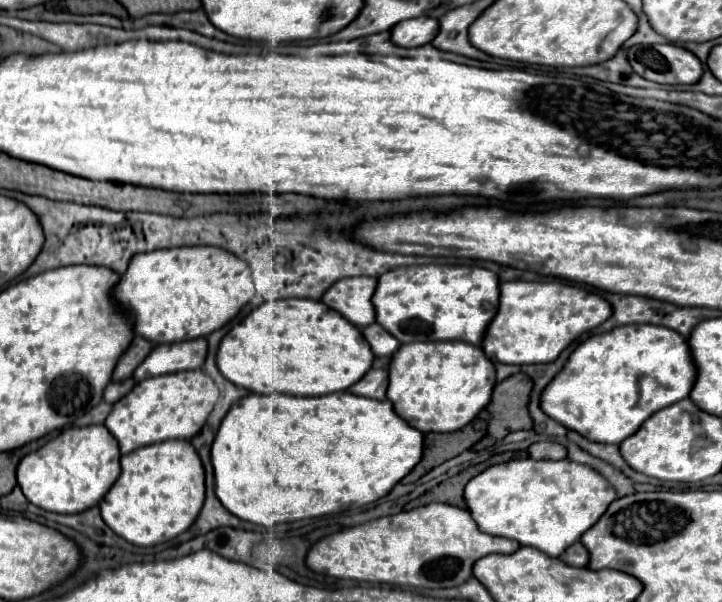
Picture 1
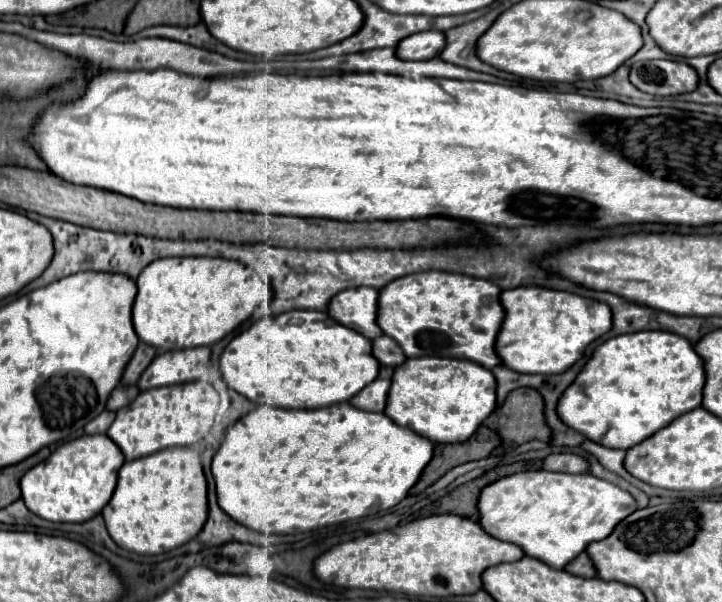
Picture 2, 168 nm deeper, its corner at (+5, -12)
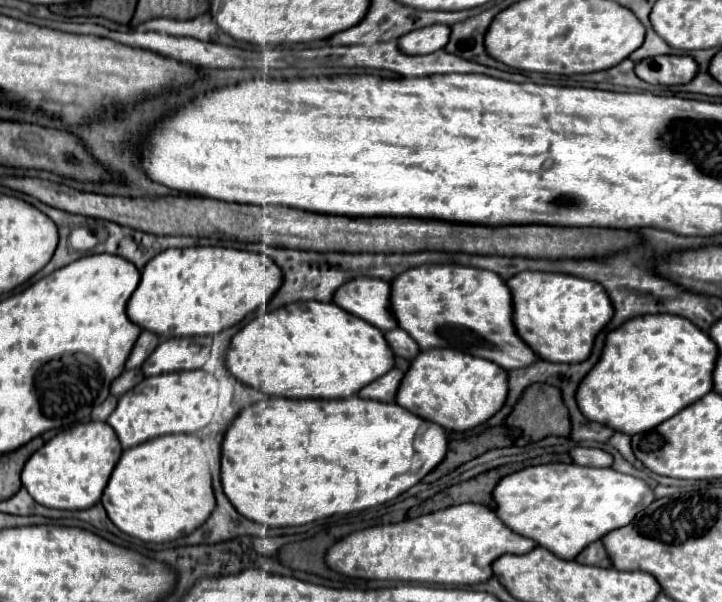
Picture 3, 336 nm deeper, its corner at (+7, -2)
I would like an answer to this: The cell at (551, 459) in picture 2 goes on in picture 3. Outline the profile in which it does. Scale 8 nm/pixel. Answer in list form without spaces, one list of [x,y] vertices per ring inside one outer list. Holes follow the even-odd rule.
[[[573,448],[571,456],[581,466],[595,466],[595,468],[609,468],[613,466],[613,456],[599,448]]]

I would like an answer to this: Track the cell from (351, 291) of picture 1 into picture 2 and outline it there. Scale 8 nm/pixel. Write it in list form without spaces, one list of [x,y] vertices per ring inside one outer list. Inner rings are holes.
[[[349,288],[331,298],[327,312],[335,322],[373,340],[383,334],[377,328],[377,296],[375,288]]]

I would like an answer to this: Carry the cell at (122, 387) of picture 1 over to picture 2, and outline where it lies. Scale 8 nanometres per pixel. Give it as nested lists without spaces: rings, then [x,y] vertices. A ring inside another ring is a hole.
[[[117,386],[115,392],[111,392],[111,396],[109,396],[109,400],[107,400],[107,410],[119,410],[119,408],[123,408],[127,402],[129,402],[129,398],[127,398],[127,388],[125,388],[125,386]]]

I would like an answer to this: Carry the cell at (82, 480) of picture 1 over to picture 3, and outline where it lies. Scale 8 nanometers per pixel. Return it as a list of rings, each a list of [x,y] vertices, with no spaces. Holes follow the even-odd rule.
[[[85,422],[55,434],[25,464],[21,482],[35,502],[59,510],[83,510],[101,500],[123,448],[107,422]]]

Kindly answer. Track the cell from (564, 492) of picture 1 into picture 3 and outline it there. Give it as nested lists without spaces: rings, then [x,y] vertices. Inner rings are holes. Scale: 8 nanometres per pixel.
[[[561,462],[529,466],[505,476],[495,486],[493,496],[499,518],[513,532],[529,536],[563,560],[573,560],[591,542],[631,524],[655,500],[653,488],[641,478],[621,474],[613,468],[585,468]]]

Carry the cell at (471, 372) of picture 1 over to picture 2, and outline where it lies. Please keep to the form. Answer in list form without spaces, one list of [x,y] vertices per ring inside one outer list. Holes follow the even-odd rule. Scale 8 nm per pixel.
[[[407,358],[395,368],[385,414],[403,428],[427,436],[431,442],[465,442],[495,408],[495,376],[491,370],[463,358]]]

